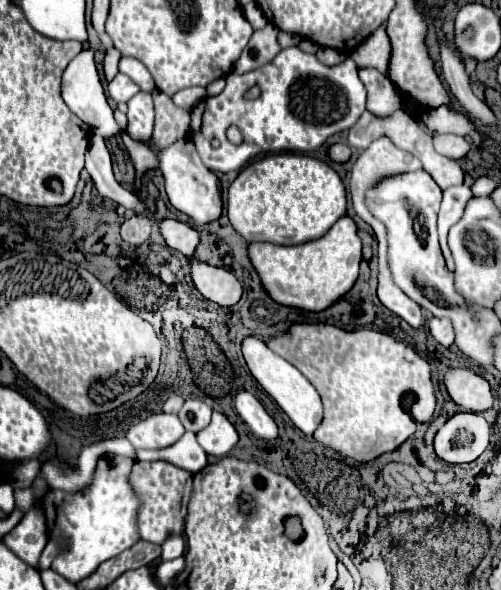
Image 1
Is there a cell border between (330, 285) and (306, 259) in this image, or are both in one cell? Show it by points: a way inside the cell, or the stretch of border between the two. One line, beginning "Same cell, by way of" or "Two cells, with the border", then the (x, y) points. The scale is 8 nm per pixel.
Same cell, by way of (324, 275), (315, 257)

